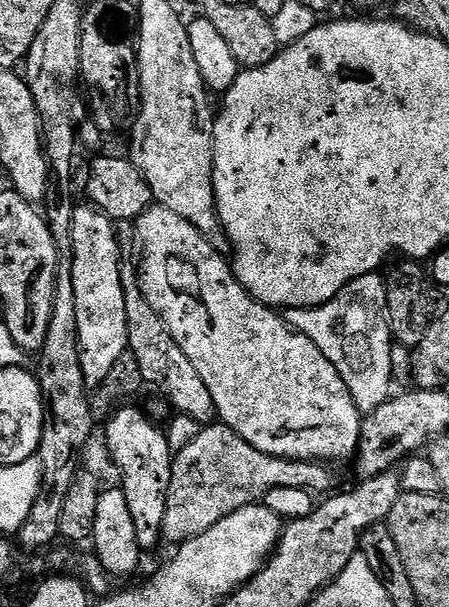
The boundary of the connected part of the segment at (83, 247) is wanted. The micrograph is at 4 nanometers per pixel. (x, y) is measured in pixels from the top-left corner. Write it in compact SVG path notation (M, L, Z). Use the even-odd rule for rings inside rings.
M90 203L76 204L71 224L73 239L73 291L77 295L77 335L81 351L81 375L88 390L93 391L109 375L113 363L128 352L127 348L127 312L125 311L125 295L123 290L123 269L119 266L119 237L115 234L116 222L103 214L102 209L96 209Z

